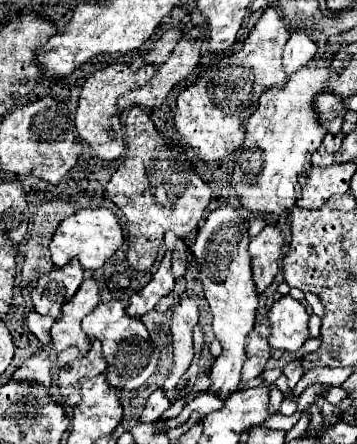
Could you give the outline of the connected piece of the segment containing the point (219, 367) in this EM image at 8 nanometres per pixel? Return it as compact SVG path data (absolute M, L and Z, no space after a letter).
M220 206L214 210L206 218L194 242L194 256L200 264L200 278L212 314L212 332L222 344L222 354L214 360L210 372L212 384L208 394L220 398L222 402L226 402L238 390L240 370L246 362L246 336L254 328L258 306L258 294L252 284L248 242L248 220L244 220L242 212L230 206Z

